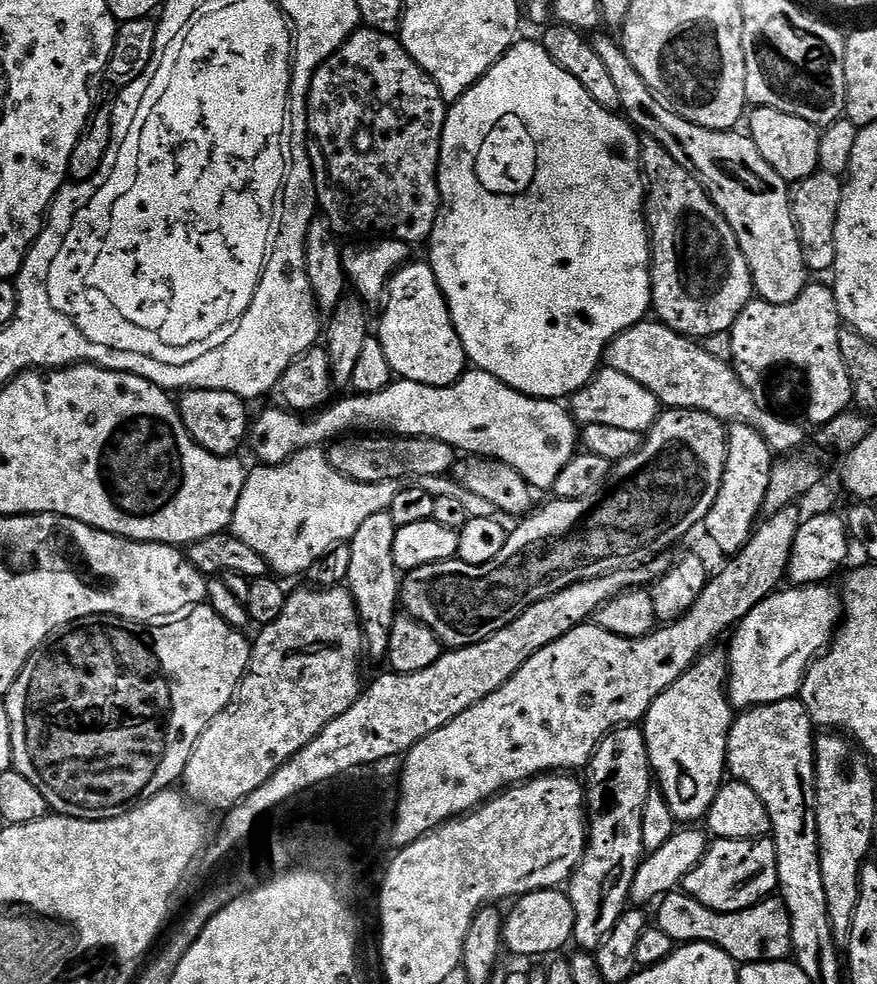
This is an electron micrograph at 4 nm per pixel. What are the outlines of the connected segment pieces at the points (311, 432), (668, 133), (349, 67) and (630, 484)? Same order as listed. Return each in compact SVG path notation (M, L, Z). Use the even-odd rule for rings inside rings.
M479 370L465 371L459 380L445 388L396 378L374 394L348 394L345 400L340 400L337 404L329 403L307 418L279 406L271 406L257 420L255 417L251 421L250 441L252 440L252 452L261 460L261 465L271 466L287 462L295 452L306 452L309 448L352 433L434 438L446 442L457 453L468 452L464 454L472 458L506 462L506 466L514 466L514 470L522 474L522 478L533 490L551 490L554 482L558 482L558 474L566 470L566 466L578 452L578 425L572 419L571 411L562 405L560 400L539 400L537 396L527 396L524 392L514 390L509 384L503 384L489 372Z
M593 35L591 42L594 50L598 50L598 58L602 58L606 71L611 75L614 87L618 90L620 112L637 133L654 138L654 142L666 146L674 162L678 162L687 172L691 172L706 189L714 206L726 218L730 230L734 230L734 238L738 238L738 246L746 258L746 266L750 266L755 295L771 304L792 304L800 297L802 290L808 287L810 273L802 254L802 242L796 229L796 219L792 216L789 181L783 180L778 170L774 170L774 166L770 166L770 162L766 162L762 154L758 154L758 146L754 146L751 136L743 131L710 130L679 116L650 90L650 86L646 86L642 74L634 70L634 62L630 62L630 58L624 52L623 43L619 39L611 40L608 36L600 35Z
M361 27L353 32L337 52L326 58L318 66L308 91L308 157L312 159L312 181L316 184L316 203L323 219L327 220L332 231L344 236L368 236L364 238L379 238L381 240L397 240L409 246L423 245L429 239L440 216L440 147L444 123L448 117L449 105L442 98L434 78L410 58L395 35L387 32L373 32L371 28Z
M693 408L661 411L652 427L643 433L639 450L615 461L612 473L604 479L604 485L597 492L573 500L552 498L549 504L541 508L539 505L517 523L521 524L516 529L513 527L509 531L502 551L482 566L470 566L459 558L453 558L403 573L399 607L413 620L425 624L445 649L465 648L490 638L514 622L518 614L534 606L534 602L542 602L550 598L550 594L566 590L566 586L616 572L619 568L647 564L652 557L665 553L671 544L678 543L695 524L696 527L703 525L722 486L727 449L725 421Z

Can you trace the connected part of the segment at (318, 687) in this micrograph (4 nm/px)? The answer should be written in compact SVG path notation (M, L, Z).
M344 586L305 587L296 593L293 591L286 606L282 606L282 614L259 629L260 637L252 644L250 667L244 673L236 695L223 712L212 719L210 726L202 730L202 738L198 738L190 762L186 762L182 788L188 799L197 805L209 804L212 808L227 810L233 804L239 804L254 794L282 762L298 754L306 742L334 722L338 714L346 714L360 697L360 659L365 659L366 649L364 630L360 627L360 615L352 593Z

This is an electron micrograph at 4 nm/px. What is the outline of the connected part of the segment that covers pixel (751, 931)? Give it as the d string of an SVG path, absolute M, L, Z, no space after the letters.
M673 890L659 901L660 909L654 916L655 927L666 930L673 942L680 944L716 944L723 952L730 954L730 958L737 965L762 964L769 960L787 961L792 956L792 931L790 930L790 914L786 910L784 901L779 898L760 900L754 906L737 912L719 912L710 910L710 906L702 906L694 898L690 898L683 890Z

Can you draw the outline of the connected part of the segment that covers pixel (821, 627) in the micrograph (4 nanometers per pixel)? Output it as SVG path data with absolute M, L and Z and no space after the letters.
M824 584L788 586L766 597L746 618L742 618L731 633L732 641L726 647L728 661L728 701L733 709L747 710L763 704L773 704L799 697L804 675L818 654L829 647L842 620L842 600Z

